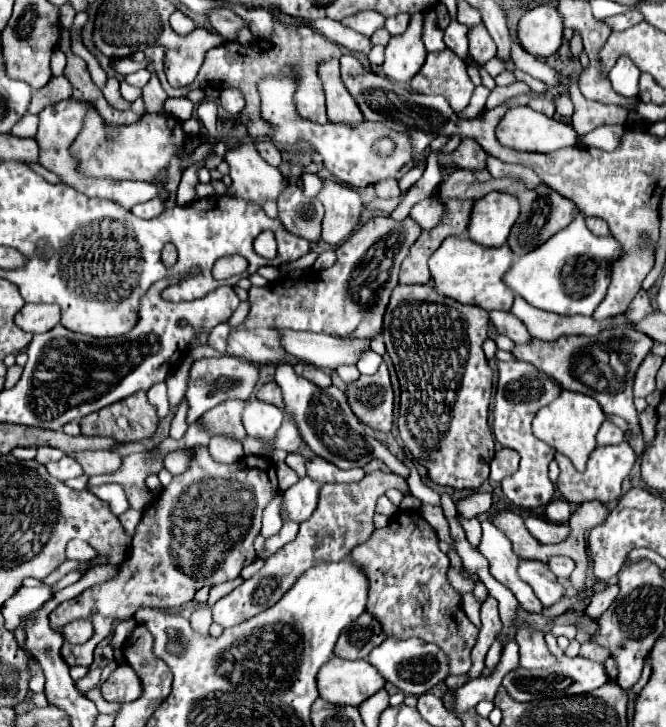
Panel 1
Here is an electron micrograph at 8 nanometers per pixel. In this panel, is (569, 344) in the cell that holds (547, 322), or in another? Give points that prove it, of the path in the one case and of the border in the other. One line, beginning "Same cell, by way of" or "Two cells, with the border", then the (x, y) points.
Two cells, with the border (533, 338), (550, 342), (564, 335), (585, 335), (591, 337), (599, 335), (603, 330), (626, 325), (626, 321)

